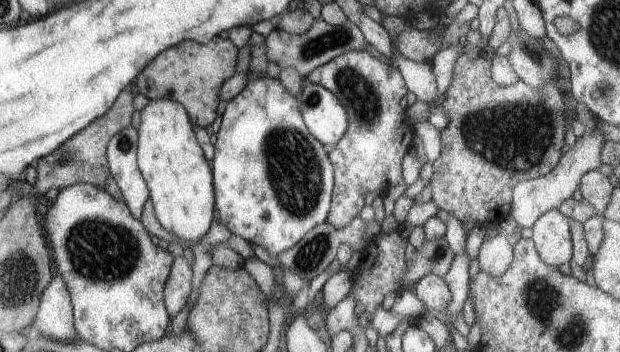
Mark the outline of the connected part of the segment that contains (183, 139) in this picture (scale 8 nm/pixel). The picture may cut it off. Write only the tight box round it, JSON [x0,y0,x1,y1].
[136,98,215,246]

